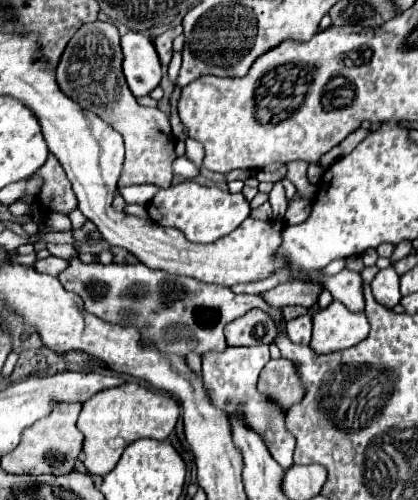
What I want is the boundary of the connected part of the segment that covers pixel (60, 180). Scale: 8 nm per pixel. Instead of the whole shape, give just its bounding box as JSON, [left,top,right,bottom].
[37,155,77,215]

